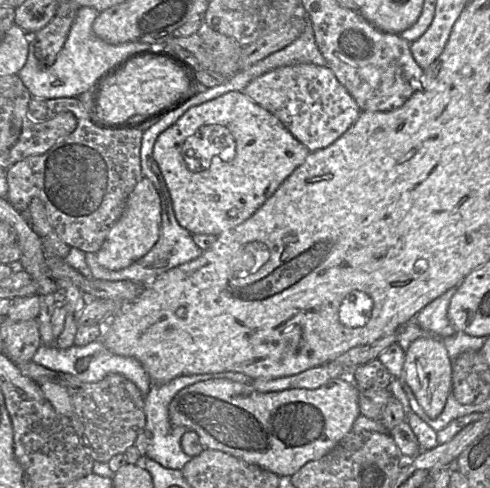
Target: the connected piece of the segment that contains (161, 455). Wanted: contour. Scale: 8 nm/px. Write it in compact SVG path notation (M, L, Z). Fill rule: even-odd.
M220 372L208 374L194 374L179 376L163 385L152 385L148 394L144 397L144 413L146 416L145 429L151 432L145 456L159 463L164 468L181 470L191 457L185 454L181 448L181 437L188 429L182 426L172 425L169 420L168 407L173 397L182 389L195 384L214 379L227 379L243 384L252 384L253 379L243 373Z

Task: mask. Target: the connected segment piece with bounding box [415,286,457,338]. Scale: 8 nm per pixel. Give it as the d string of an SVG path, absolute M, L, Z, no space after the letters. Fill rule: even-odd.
M457 286L450 288L419 311L415 320L423 330L439 338L455 333L456 330L448 319L448 308L456 291Z

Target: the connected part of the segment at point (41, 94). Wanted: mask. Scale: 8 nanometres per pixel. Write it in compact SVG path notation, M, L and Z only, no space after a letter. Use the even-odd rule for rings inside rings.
M80 7L78 9L67 40L52 66L43 67L33 52L29 54L26 64L17 76L22 80L32 97L37 99L78 97L90 91L99 75L128 54L140 49L156 47L138 42L110 44L103 41L95 35L92 29L93 23L99 14L100 12L92 7Z

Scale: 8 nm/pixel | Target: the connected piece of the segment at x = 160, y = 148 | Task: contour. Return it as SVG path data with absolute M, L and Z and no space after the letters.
M230 91L213 100L189 108L162 132L153 148L170 193L179 224L191 234L218 236L250 218L279 186L304 163L310 151L267 109L243 91Z

